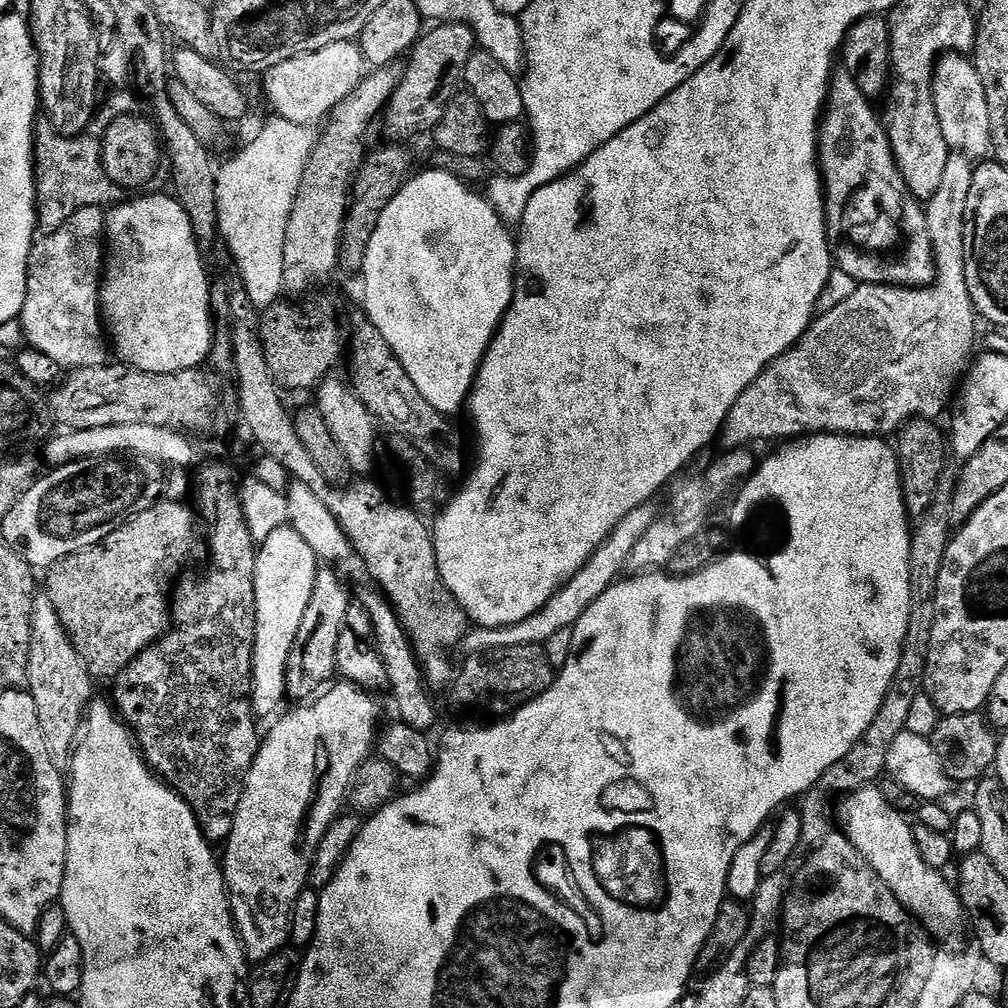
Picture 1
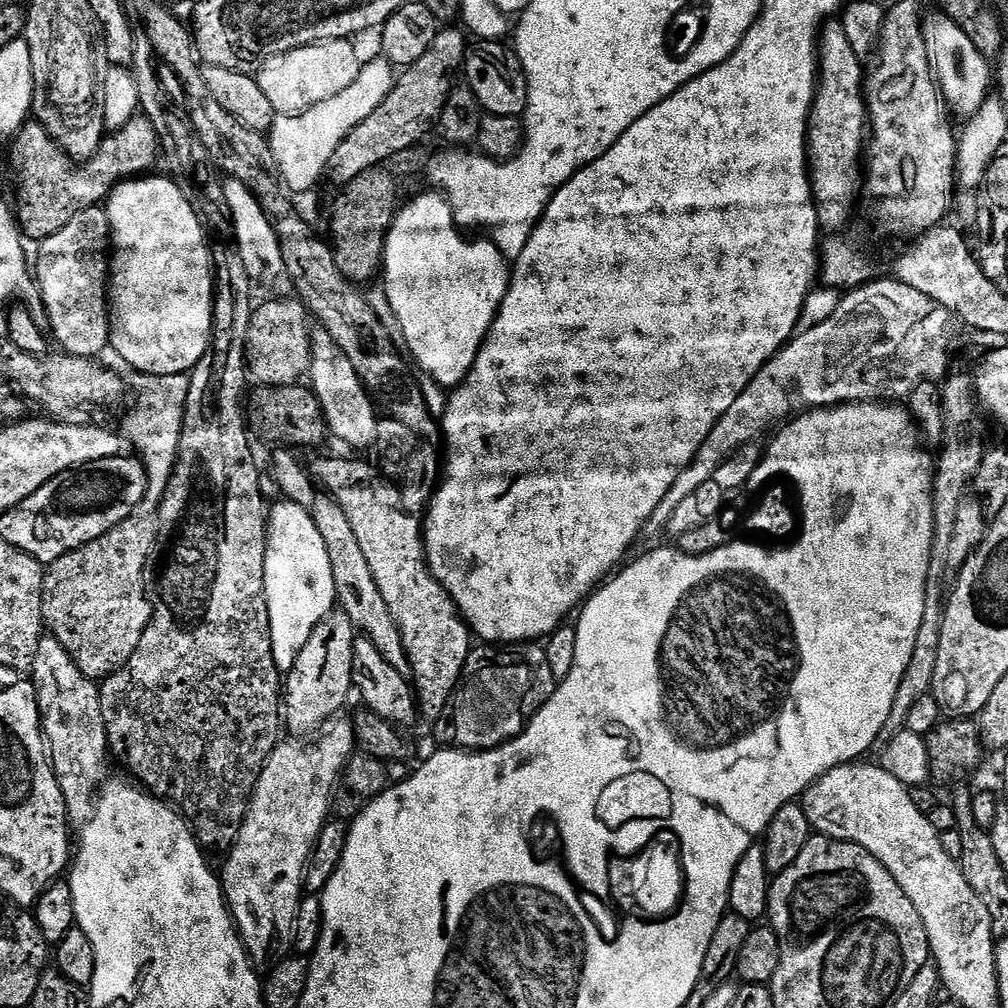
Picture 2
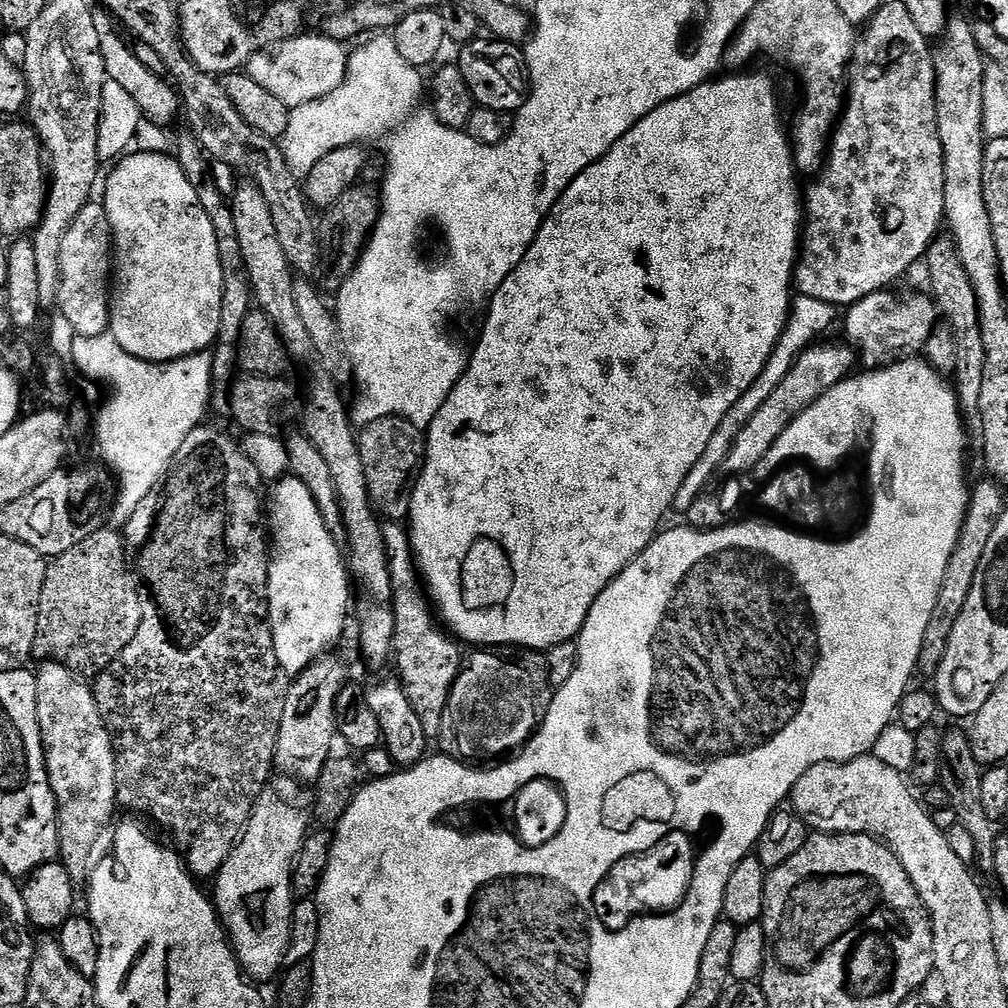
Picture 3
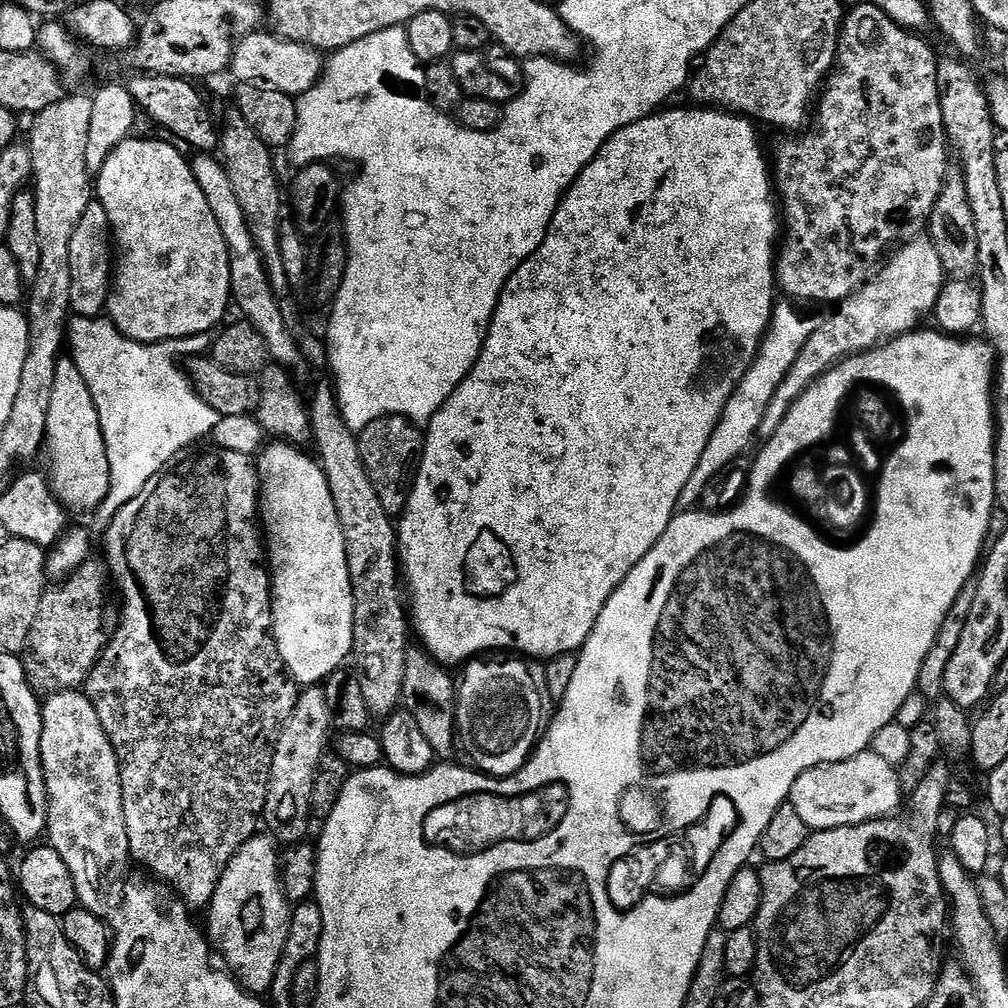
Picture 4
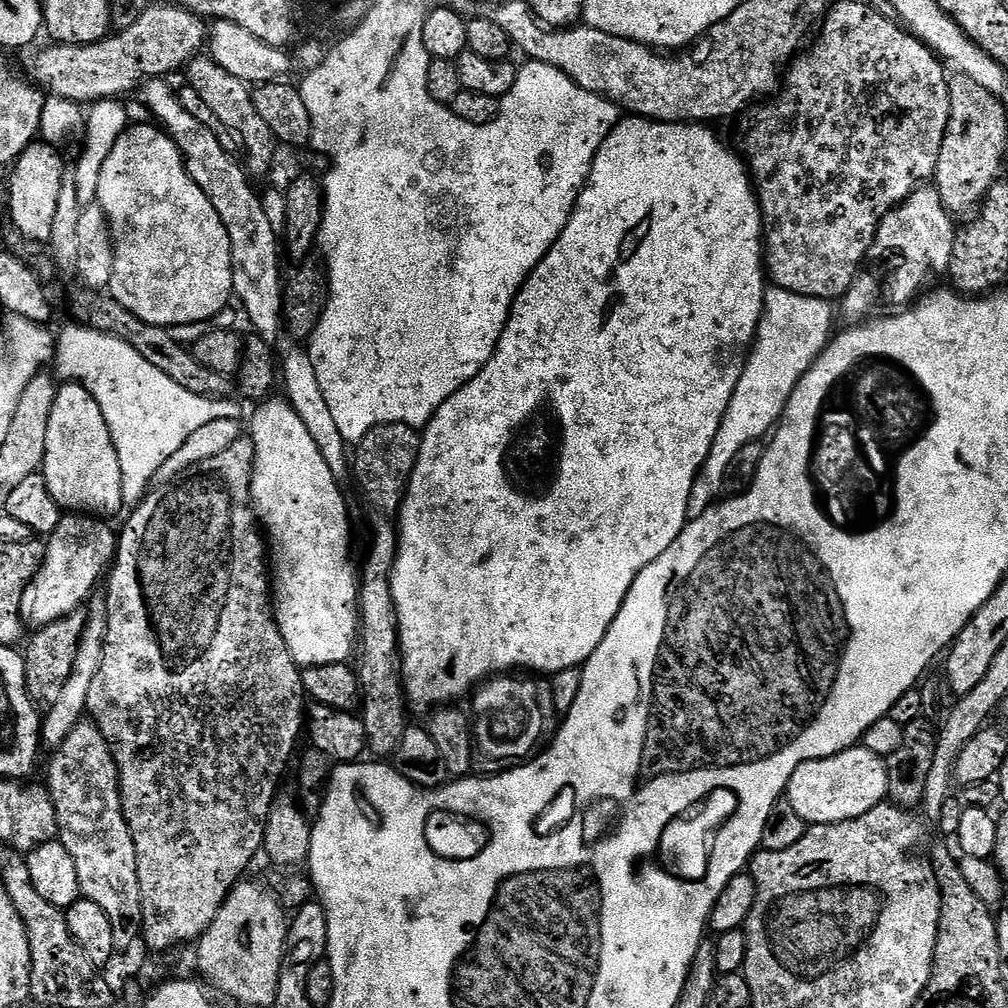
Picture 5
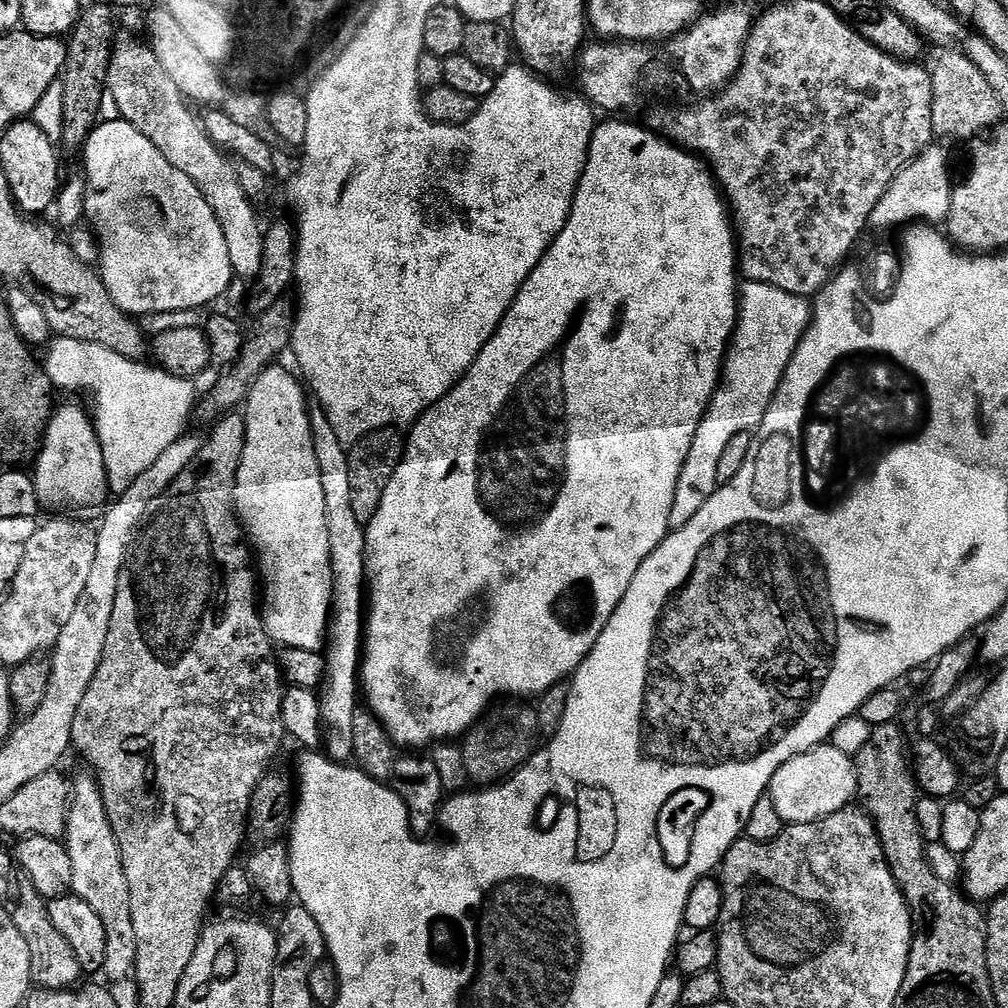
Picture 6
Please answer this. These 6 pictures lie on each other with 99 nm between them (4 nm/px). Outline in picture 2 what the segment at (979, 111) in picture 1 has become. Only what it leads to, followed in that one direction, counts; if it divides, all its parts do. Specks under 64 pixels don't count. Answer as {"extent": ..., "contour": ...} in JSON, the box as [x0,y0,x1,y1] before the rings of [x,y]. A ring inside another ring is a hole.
{"extent":[923,10,994,118],"contour":[[[936,10],[923,19],[923,41],[926,42],[928,67],[934,73],[943,103],[953,117],[969,118],[978,114],[984,100],[990,96],[988,83],[993,83],[994,72],[989,69],[989,59],[976,49],[967,34],[957,27],[944,13]]]}

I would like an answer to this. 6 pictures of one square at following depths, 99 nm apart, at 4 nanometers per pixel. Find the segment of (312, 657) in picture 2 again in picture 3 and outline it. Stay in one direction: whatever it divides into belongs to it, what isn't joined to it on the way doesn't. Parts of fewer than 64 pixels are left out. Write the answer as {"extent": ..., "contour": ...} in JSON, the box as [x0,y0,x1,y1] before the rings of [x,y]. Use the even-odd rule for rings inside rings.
{"extent":[275,654,346,782],"contour":[[[332,654],[316,660],[289,683],[288,697],[282,710],[282,722],[276,739],[275,767],[285,777],[300,782],[315,782],[326,762],[333,755],[332,739],[337,739],[336,703],[346,683],[344,664]]]}

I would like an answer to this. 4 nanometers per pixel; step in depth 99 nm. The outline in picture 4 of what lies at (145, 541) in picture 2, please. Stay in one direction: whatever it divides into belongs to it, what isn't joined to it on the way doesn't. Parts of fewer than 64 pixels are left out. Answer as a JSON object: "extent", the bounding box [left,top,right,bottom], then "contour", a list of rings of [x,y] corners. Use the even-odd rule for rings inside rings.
{"extent":[22,558,110,698],"contour":[[[90,558],[79,570],[52,586],[56,588],[49,587],[38,606],[38,618],[34,618],[34,626],[28,635],[28,647],[22,653],[28,685],[37,697],[47,698],[55,692],[79,689],[108,646],[110,580],[105,565],[97,560]]]}

